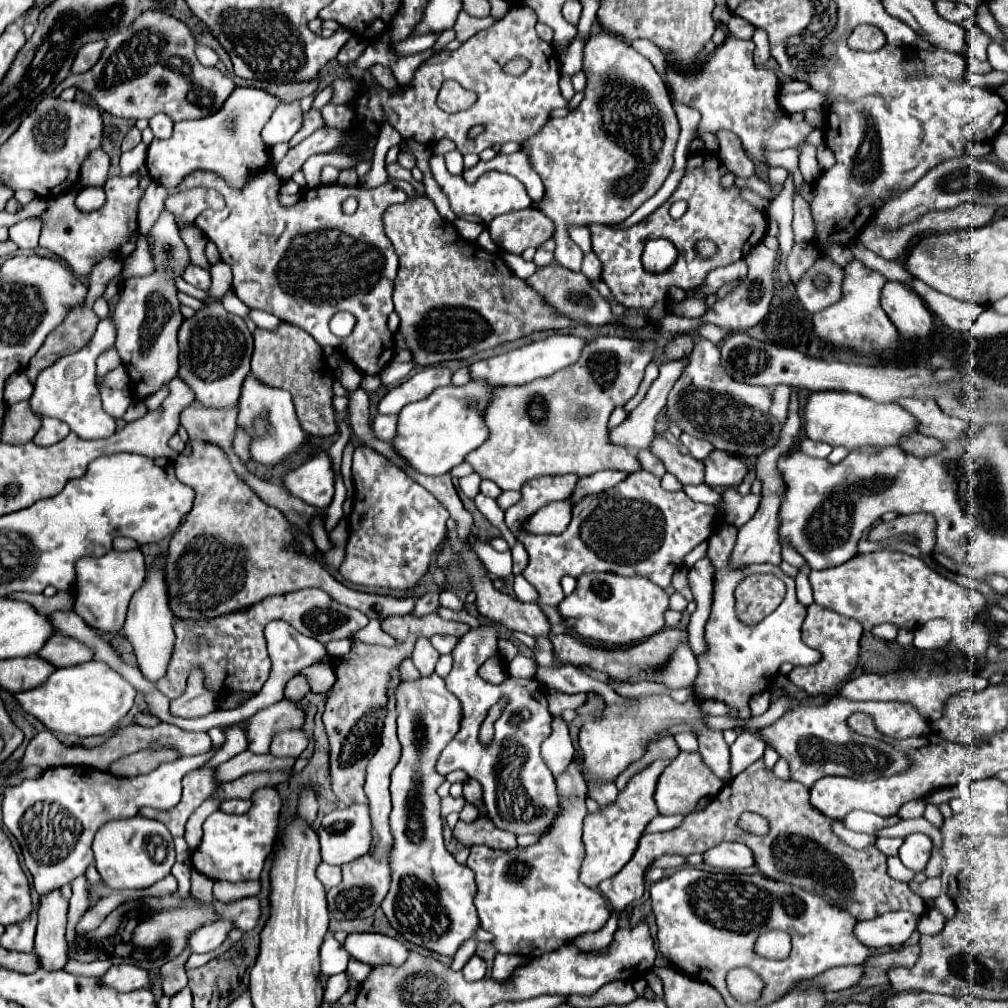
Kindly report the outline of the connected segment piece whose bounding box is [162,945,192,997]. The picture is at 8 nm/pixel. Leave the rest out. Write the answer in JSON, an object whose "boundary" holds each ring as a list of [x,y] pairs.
{"boundary":[[[187,945],[182,955],[170,959],[164,967],[162,967],[162,975],[164,975],[164,995],[174,997],[178,991],[182,991],[182,987],[188,985],[186,979],[186,971],[184,971],[184,963],[188,961],[192,951]]]}

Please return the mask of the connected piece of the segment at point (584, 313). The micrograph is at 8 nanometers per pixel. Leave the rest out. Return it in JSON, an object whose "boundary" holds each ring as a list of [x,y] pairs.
{"boundary":[[[546,265],[540,267],[532,277],[526,279],[526,283],[532,285],[532,289],[536,289],[538,293],[544,295],[544,299],[548,303],[552,303],[560,313],[576,319],[576,321],[586,321],[588,325],[606,325],[606,323],[614,323],[616,319],[610,313],[610,305],[598,295],[596,289],[590,287],[588,279],[582,273],[574,273],[566,267],[560,265]]]}

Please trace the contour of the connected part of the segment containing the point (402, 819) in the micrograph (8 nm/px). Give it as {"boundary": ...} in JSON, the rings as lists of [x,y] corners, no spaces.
{"boundary":[[[436,673],[414,683],[402,681],[396,701],[402,759],[396,765],[390,783],[390,829],[394,847],[390,851],[390,891],[382,901],[382,911],[390,925],[410,943],[452,957],[462,941],[474,937],[478,915],[474,909],[474,873],[460,865],[444,845],[440,797],[436,793],[444,783],[444,777],[434,771],[434,765],[440,751],[460,729],[462,707],[446,689],[444,679]]]}

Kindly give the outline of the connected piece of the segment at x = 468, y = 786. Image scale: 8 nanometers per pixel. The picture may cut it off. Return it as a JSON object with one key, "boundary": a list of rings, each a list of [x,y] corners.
{"boundary":[[[468,779],[464,783],[464,797],[466,797],[466,801],[474,803],[480,809],[480,815],[486,815],[486,809],[482,805],[482,797],[480,797],[480,787],[478,787],[478,783],[474,779]]]}

